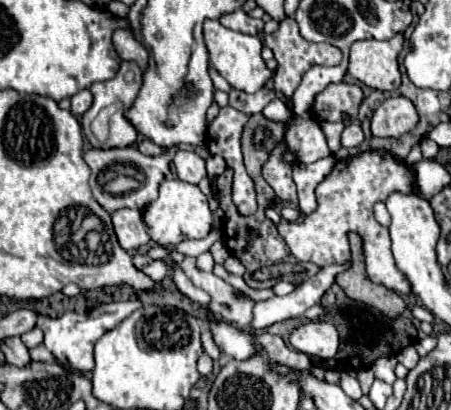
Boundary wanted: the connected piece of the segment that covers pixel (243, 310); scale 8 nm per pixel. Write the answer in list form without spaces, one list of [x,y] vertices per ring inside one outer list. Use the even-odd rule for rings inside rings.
[[[184,257],[180,261],[180,269],[186,273],[186,277],[196,287],[204,289],[212,297],[212,303],[208,305],[212,313],[220,315],[226,321],[236,323],[238,327],[250,327],[254,301],[250,301],[250,299],[238,299],[234,295],[234,289],[226,281],[222,281],[214,273],[200,271],[196,267],[196,257]]]

